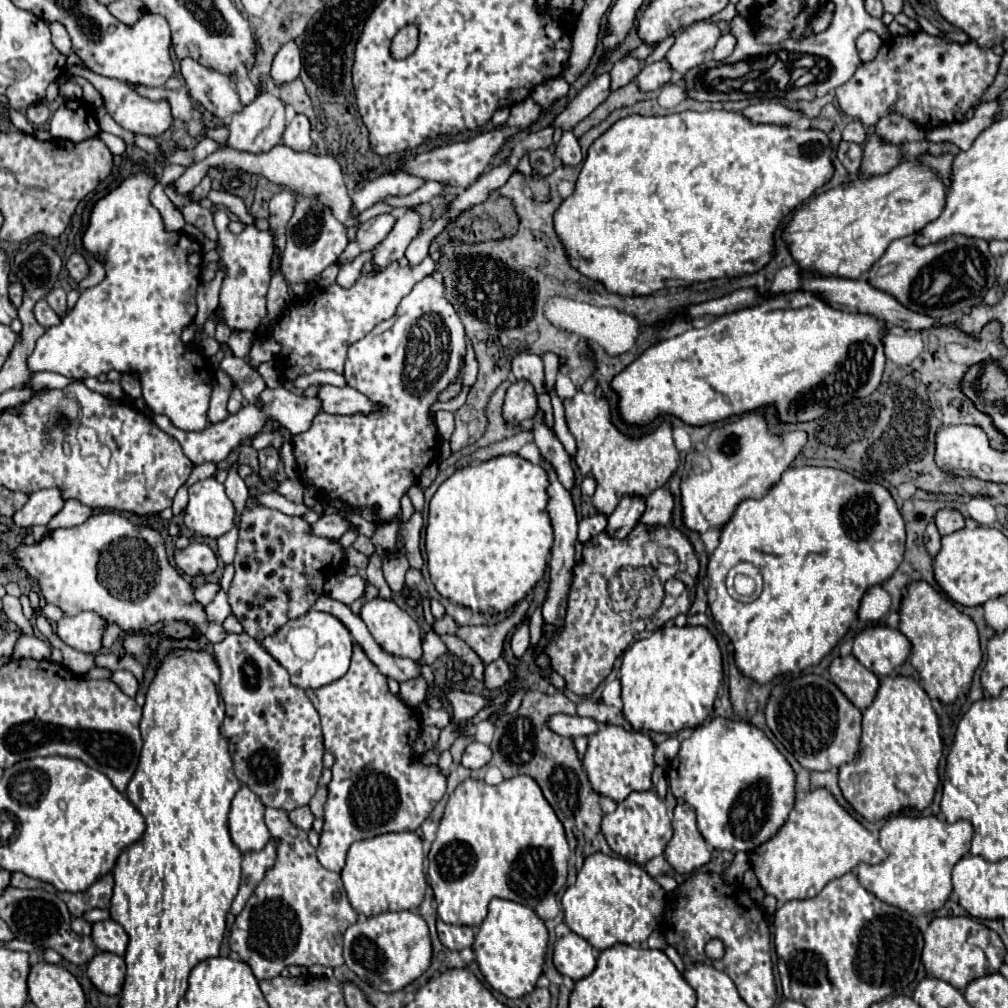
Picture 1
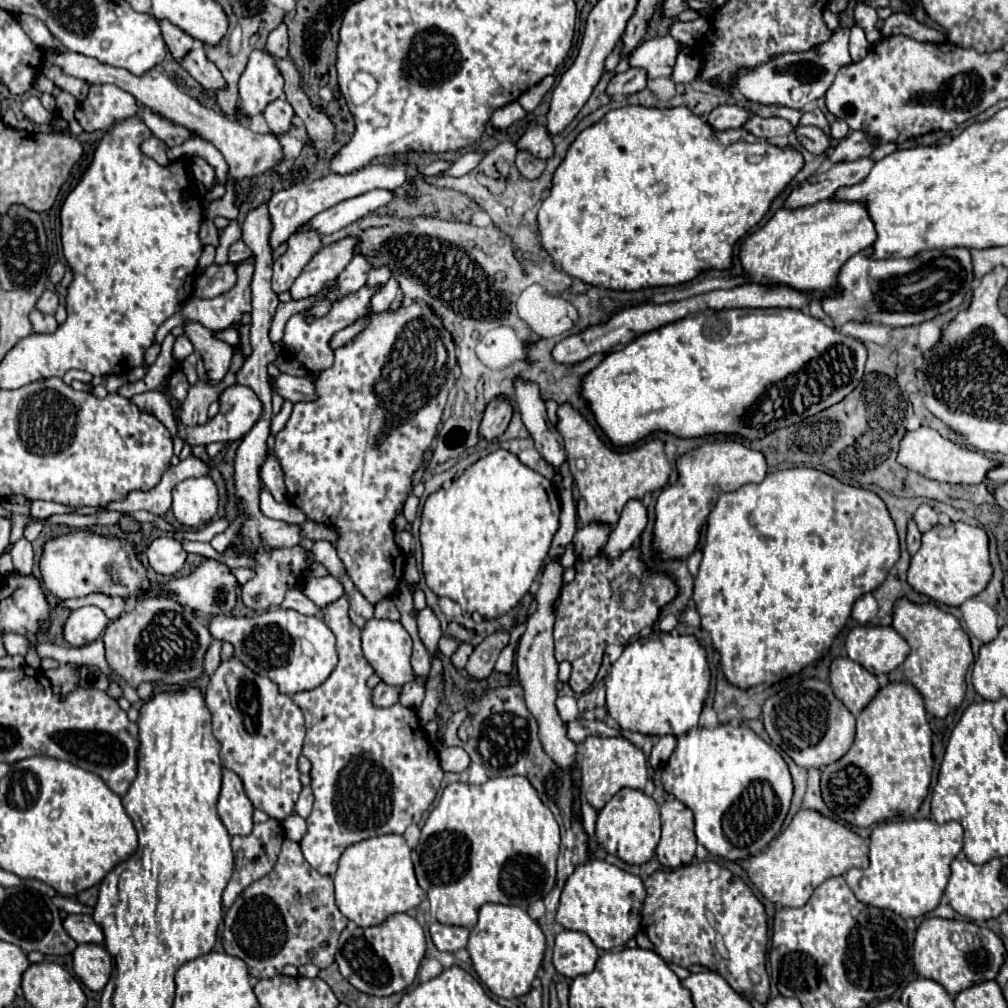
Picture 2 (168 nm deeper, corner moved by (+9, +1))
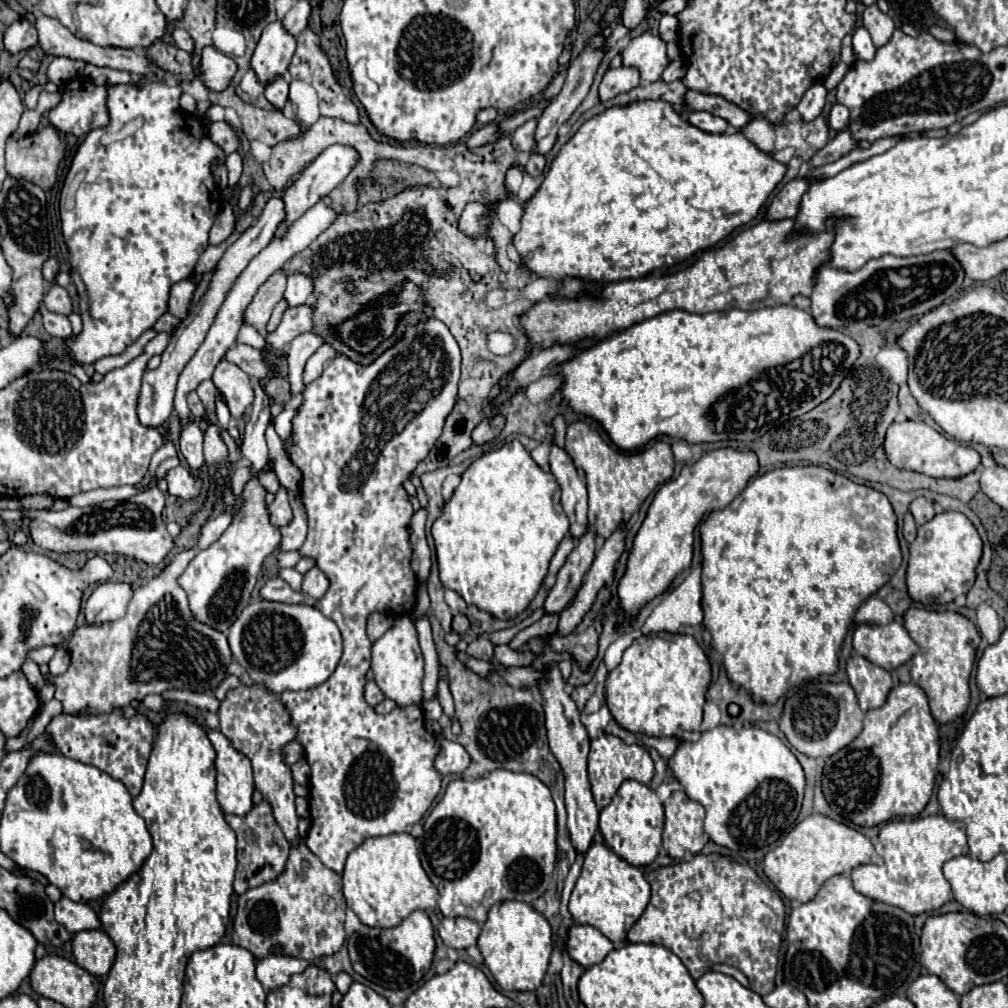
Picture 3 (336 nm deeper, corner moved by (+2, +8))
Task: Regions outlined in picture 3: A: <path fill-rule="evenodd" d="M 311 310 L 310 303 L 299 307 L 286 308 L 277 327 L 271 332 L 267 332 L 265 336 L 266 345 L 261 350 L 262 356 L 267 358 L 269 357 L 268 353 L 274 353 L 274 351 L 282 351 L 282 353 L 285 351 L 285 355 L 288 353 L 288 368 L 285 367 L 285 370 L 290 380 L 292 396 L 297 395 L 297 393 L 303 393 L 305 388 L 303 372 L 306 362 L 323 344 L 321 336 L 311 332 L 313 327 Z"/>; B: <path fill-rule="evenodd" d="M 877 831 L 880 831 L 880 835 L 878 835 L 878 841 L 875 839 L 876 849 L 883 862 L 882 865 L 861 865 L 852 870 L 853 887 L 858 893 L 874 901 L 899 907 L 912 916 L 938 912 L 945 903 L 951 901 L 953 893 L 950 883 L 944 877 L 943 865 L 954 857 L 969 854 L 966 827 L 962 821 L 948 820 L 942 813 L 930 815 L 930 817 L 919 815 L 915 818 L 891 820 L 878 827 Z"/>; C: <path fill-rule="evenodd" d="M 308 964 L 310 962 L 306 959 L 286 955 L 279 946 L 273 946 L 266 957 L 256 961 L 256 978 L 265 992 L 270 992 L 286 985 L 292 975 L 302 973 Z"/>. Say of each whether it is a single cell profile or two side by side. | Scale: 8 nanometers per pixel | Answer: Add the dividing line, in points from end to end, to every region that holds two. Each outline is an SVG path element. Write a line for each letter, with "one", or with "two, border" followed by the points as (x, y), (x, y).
A: two, border (310, 332), (300, 333), (286, 346), (285, 351)
B: one
C: one

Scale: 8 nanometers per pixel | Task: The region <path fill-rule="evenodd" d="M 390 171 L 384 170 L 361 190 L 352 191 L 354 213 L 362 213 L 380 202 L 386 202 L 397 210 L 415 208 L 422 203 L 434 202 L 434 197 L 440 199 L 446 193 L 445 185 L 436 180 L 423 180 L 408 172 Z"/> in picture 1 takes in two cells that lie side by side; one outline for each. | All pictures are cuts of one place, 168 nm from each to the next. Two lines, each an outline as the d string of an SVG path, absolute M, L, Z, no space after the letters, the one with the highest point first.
M384 170L383 174L369 181L364 188L357 192L352 191L351 198L354 205L354 213L362 213L391 196L403 197L410 195L425 183L425 180L409 175L408 172L394 172Z
M425 180L425 183L410 195L403 197L391 196L385 199L385 202L397 210L405 210L415 208L417 205L422 205L422 203L434 202L434 197L439 197L440 199L445 193L446 190L443 183L436 182L436 180Z

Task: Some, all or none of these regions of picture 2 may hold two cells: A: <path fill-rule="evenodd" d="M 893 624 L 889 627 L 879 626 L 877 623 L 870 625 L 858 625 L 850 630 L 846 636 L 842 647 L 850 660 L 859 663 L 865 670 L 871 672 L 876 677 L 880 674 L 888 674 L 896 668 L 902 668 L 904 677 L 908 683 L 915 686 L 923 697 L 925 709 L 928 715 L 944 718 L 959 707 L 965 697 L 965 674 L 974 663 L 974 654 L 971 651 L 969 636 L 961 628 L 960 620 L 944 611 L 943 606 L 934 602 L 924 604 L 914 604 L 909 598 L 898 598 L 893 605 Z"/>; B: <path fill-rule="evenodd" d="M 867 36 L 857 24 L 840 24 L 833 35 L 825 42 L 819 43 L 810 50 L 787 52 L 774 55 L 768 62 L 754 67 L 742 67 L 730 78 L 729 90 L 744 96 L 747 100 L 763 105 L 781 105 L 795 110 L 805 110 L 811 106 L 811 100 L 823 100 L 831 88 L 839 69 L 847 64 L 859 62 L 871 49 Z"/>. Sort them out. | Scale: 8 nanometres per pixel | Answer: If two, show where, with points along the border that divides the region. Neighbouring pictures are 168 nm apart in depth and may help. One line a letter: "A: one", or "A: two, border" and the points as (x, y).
A: two, border (892, 625), (909, 647), (908, 654), (901, 662), (901, 665)
B: two, border (851, 24), (847, 44), (851, 60)

